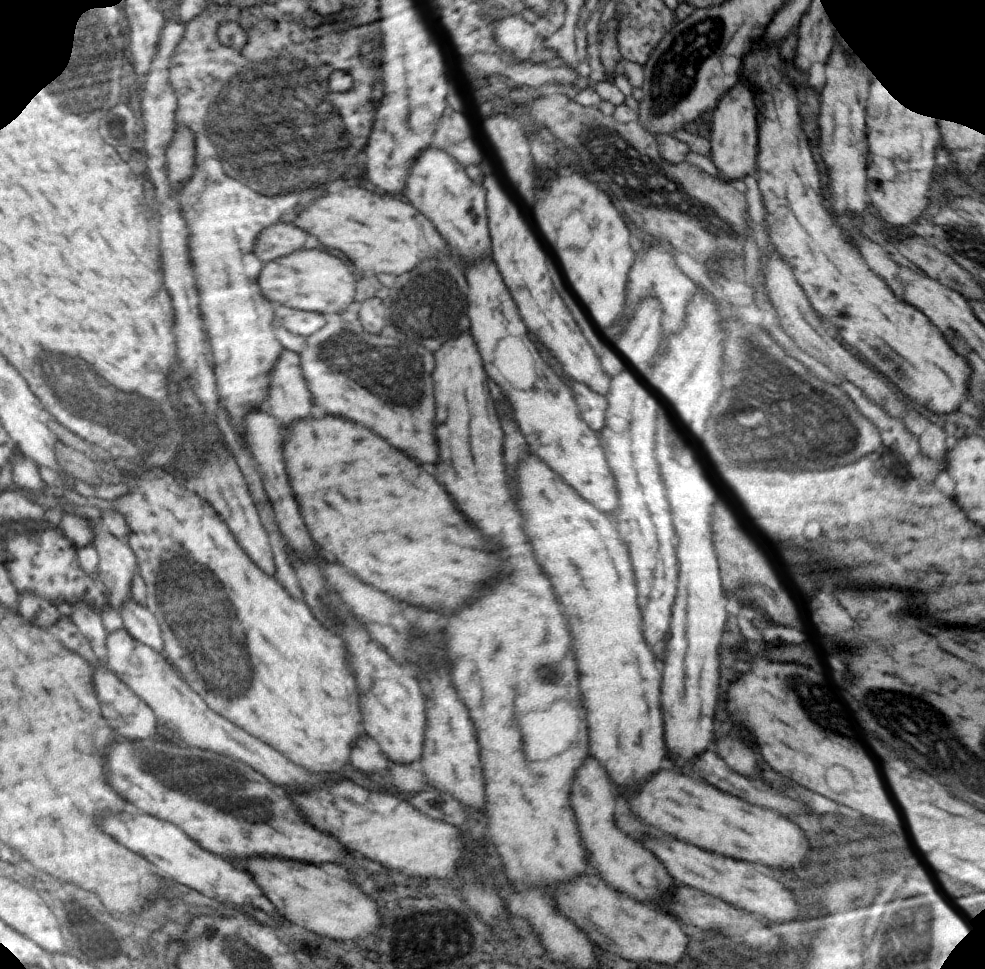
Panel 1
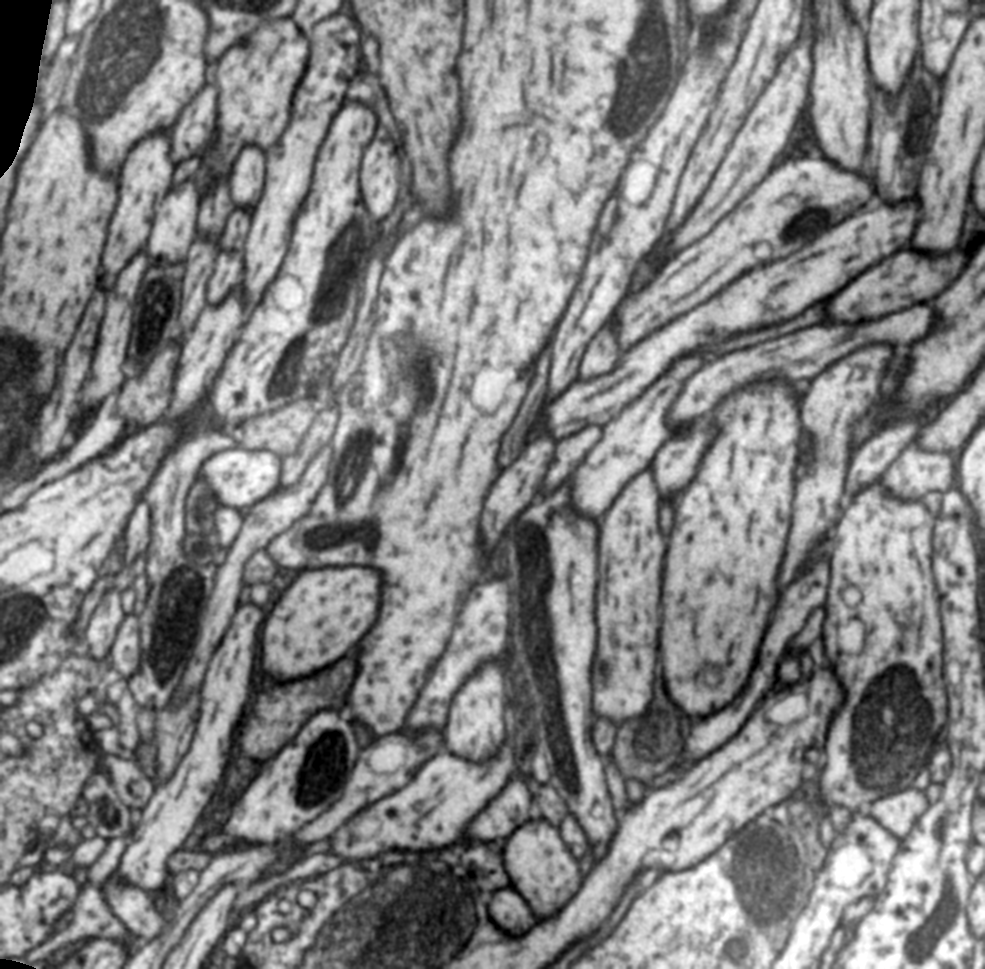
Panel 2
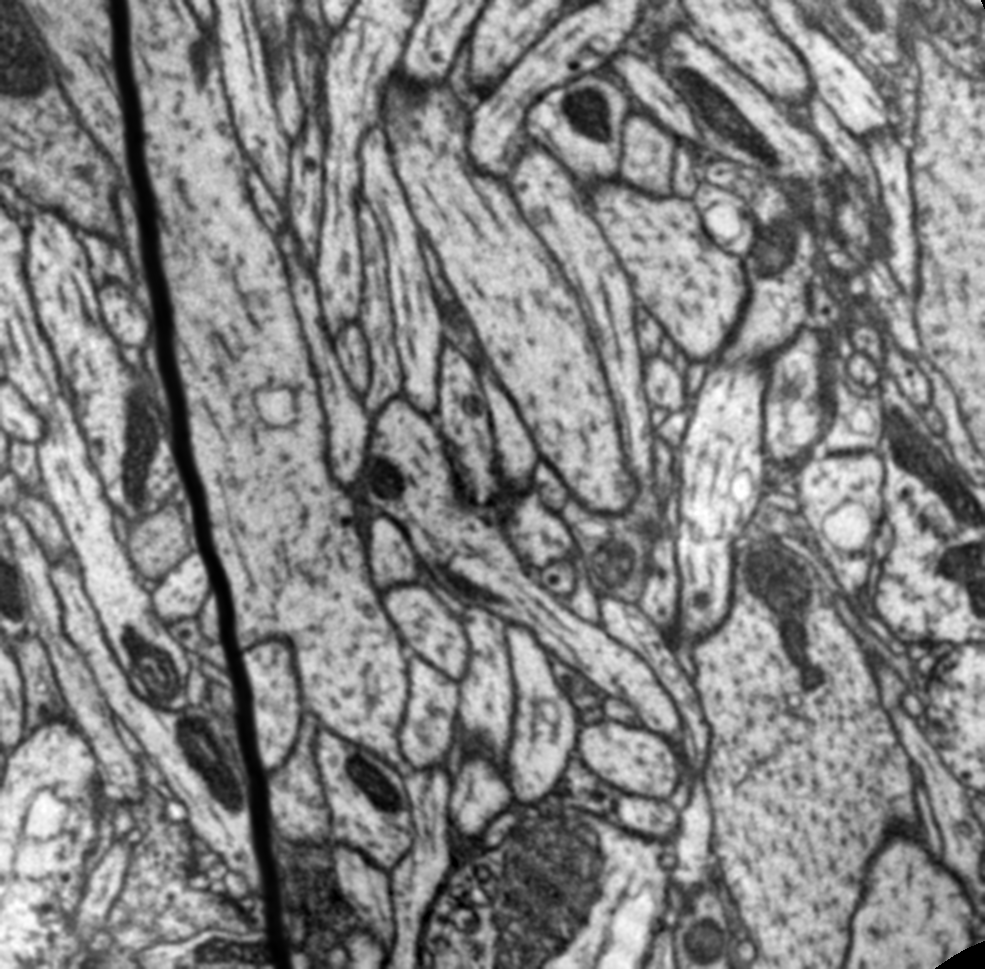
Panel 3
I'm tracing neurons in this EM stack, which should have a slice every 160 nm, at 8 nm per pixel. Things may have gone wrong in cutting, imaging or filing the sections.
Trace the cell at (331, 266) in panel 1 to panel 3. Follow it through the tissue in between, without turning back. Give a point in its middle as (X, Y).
(638, 761)

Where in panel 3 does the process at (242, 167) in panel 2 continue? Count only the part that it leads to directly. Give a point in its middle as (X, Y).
(17, 420)

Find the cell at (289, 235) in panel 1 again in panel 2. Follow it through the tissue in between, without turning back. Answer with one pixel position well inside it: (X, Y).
(509, 909)

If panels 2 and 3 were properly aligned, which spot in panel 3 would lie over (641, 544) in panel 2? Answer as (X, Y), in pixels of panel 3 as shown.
(488, 433)

